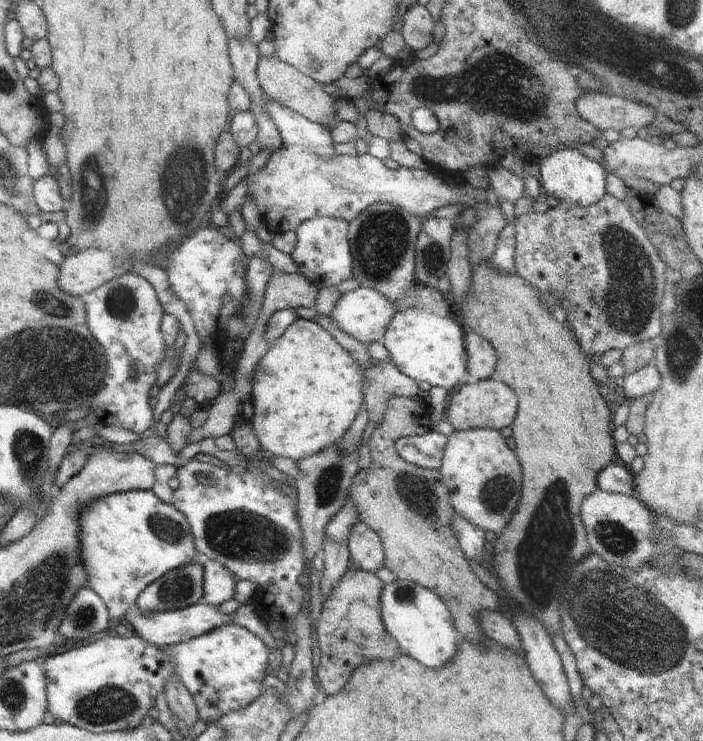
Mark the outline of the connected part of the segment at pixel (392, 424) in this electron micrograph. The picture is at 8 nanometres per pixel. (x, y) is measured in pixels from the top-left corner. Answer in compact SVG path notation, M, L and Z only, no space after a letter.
M392 395L388 399L383 417L380 417L368 443L371 466L355 474L349 496L360 520L380 537L385 554L383 566L398 579L415 582L434 592L448 607L460 638L482 646L484 634L477 616L484 609L495 610L500 596L476 577L460 548L451 525L454 510L449 490L440 471L406 462L395 447L400 437L421 435L432 430L430 414L428 398Z

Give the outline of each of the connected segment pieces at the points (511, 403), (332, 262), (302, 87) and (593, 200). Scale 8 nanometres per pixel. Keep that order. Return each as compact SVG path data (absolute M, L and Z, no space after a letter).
M490 377L475 383L464 383L446 403L445 418L455 430L491 428L506 432L517 413L517 396L504 381Z
M317 216L301 222L295 230L296 246L291 253L299 274L318 288L334 286L352 276L352 253L349 249L347 226L349 223L334 217Z
M275 54L270 58L260 56L257 64L257 79L266 97L278 101L280 105L297 112L305 119L324 127L326 127L325 123L331 120L336 105L333 98L322 89L320 83L305 77L296 70L296 67L282 62Z
M562 148L549 152L539 161L540 176L538 180L546 190L550 201L566 201L583 207L596 204L606 193L605 180L607 172L595 160L595 155L582 154L579 149Z

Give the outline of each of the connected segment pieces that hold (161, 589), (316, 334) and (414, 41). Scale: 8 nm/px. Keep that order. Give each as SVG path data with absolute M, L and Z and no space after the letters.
M192 559L149 584L135 606L142 613L161 613L195 605L203 598L202 562Z
M298 318L289 324L284 334L258 361L252 374L252 427L265 452L298 461L340 442L364 404L360 388L365 374L360 374L357 365L362 368L358 361L315 321Z
M409 4L406 13L399 17L405 43L413 51L426 48L434 40L434 25L430 12L423 4Z

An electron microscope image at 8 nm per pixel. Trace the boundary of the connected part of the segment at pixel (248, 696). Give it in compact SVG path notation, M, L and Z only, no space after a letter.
M224 623L206 634L165 648L166 653L171 653L175 674L194 699L198 719L207 725L226 713L246 708L264 687L273 684L266 675L269 651L259 637L236 623Z

